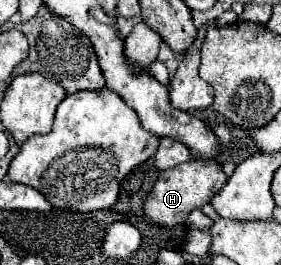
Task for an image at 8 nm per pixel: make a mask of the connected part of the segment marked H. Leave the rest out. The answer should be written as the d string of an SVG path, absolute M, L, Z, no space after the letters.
M190 158L188 162L182 162L170 170L164 170L154 188L150 190L150 194L146 196L144 202L144 214L160 224L160 226L176 226L176 224L184 224L188 220L188 214L194 208L202 208L204 204L208 204L226 184L226 174L222 172L222 166L216 160L202 160L202 158Z

